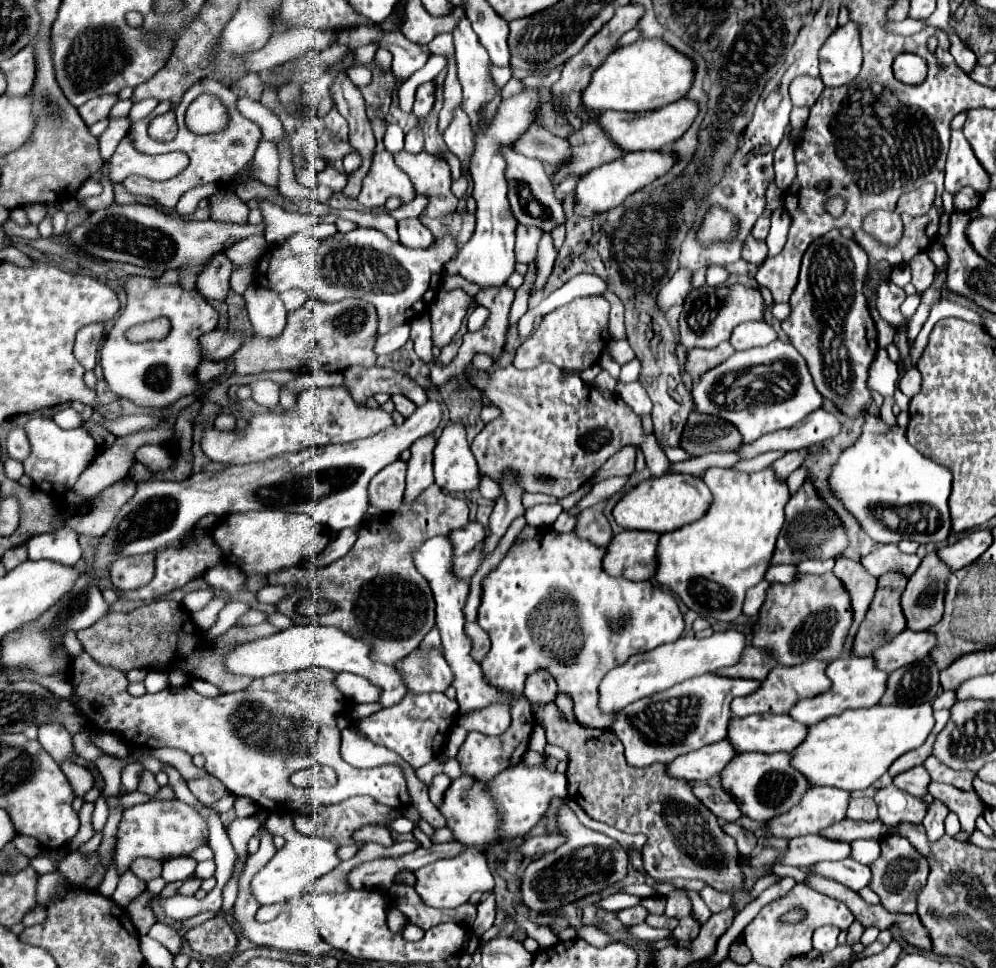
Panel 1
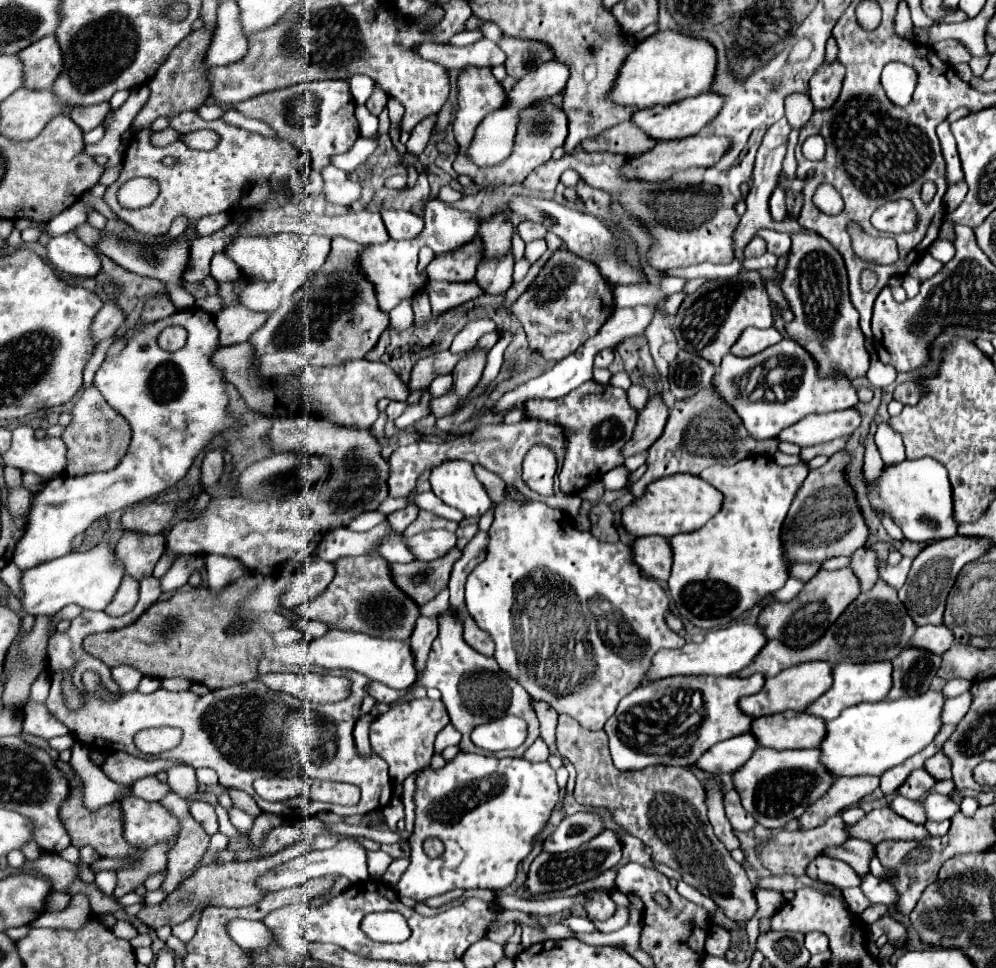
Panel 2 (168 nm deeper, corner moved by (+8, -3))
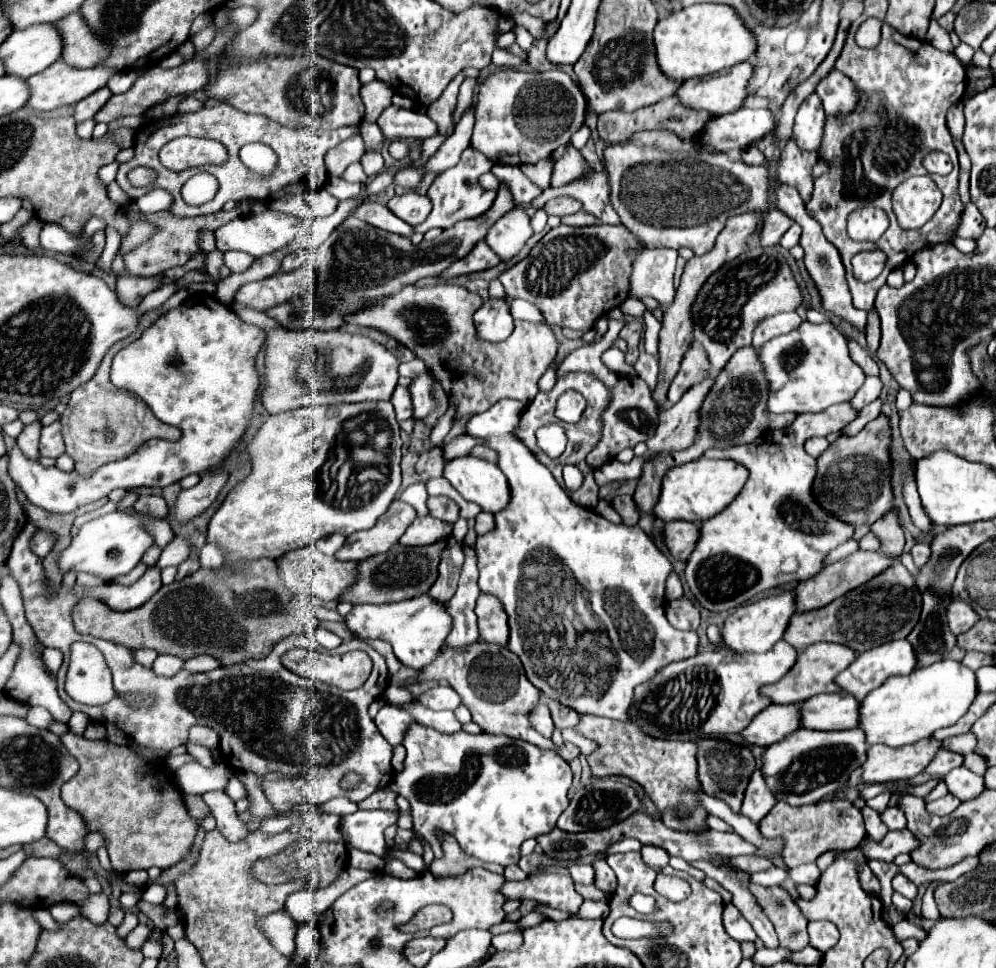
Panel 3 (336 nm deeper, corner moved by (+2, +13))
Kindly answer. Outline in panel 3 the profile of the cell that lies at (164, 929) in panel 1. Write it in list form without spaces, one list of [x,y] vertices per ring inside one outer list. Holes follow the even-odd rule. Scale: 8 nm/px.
[[[138,924],[138,926],[136,926],[136,928],[126,936],[126,944],[128,944],[130,948],[140,950],[142,942],[144,942],[144,940],[148,940],[150,932],[152,932],[152,930],[150,930],[146,924]]]

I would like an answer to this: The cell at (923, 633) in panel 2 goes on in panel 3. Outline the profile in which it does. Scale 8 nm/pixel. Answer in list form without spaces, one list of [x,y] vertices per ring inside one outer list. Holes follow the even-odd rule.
[[[958,600],[958,602],[952,602],[948,608],[946,608],[946,620],[948,620],[948,626],[952,630],[954,636],[966,632],[972,628],[972,624],[976,624],[980,618],[978,614],[972,610],[970,604]]]

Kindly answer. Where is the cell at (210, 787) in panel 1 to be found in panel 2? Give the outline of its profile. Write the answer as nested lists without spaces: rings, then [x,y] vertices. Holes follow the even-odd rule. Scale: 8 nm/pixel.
[[[202,800],[190,802],[190,814],[202,824],[202,828],[204,828],[210,836],[218,832],[218,818],[216,818],[214,808],[212,808],[208,802],[202,802]]]

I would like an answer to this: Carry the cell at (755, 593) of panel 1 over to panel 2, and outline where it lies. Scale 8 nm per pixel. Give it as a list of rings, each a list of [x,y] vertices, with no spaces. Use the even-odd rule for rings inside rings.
[[[790,576],[788,578],[788,582],[778,590],[778,592],[774,592],[774,600],[780,600],[780,602],[790,602],[792,598],[796,598],[798,594],[800,594],[800,590],[804,588],[804,580],[798,580],[798,578],[794,578],[794,576]]]

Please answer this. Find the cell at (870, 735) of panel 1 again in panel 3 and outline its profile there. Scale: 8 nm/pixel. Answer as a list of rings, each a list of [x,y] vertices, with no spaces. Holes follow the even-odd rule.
[[[940,660],[938,664],[914,670],[908,676],[894,676],[886,684],[868,692],[858,708],[858,728],[866,734],[866,744],[886,744],[900,748],[930,738],[936,730],[952,726],[966,714],[976,698],[974,672],[956,660]]]

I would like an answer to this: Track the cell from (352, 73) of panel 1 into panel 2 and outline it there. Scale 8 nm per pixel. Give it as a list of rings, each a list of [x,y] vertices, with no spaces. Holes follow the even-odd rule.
[[[354,76],[354,78],[350,80],[350,90],[352,90],[354,100],[356,100],[358,104],[364,104],[364,102],[370,98],[372,90],[374,90],[374,82],[368,80],[368,76]]]

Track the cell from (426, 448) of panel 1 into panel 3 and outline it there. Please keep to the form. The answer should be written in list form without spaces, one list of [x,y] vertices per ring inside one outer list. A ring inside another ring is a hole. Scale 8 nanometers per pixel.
[[[394,500],[390,508],[376,520],[370,530],[360,530],[346,538],[346,544],[334,554],[338,560],[366,560],[374,554],[390,550],[416,518],[416,510]]]

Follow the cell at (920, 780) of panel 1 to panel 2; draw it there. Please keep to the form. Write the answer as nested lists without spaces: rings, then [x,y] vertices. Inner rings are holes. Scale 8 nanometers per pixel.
[[[920,768],[908,776],[908,780],[898,788],[898,794],[906,796],[910,800],[918,800],[918,798],[924,798],[934,784],[936,784],[936,780],[932,780],[932,776],[924,768]]]

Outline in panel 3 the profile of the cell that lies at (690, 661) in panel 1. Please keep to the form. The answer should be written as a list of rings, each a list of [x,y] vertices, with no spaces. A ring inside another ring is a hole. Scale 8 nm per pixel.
[[[782,592],[782,594],[762,598],[758,602],[746,604],[746,606],[740,606],[734,614],[730,614],[724,620],[724,626],[720,630],[722,644],[724,644],[724,648],[728,648],[736,654],[766,652],[782,638],[792,614],[794,614],[794,594],[792,592]]]

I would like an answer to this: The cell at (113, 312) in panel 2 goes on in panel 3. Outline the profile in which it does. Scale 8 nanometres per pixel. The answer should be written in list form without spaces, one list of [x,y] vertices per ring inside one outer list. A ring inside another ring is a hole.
[[[120,276],[118,284],[116,284],[116,296],[122,304],[126,304],[128,308],[136,308],[140,302],[140,294],[142,298],[156,290],[160,284],[160,276],[154,278],[138,278],[138,276]]]

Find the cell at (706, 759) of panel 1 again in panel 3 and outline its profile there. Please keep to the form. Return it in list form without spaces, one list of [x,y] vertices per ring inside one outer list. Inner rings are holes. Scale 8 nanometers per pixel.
[[[770,704],[766,710],[754,716],[754,720],[740,732],[744,746],[770,746],[790,732],[798,730],[798,706]]]

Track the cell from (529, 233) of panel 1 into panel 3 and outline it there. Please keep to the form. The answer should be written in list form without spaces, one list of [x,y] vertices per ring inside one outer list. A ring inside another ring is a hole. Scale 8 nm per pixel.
[[[554,198],[550,202],[546,202],[544,210],[548,216],[566,216],[566,214],[576,214],[582,208],[580,202],[572,200],[572,198]]]

